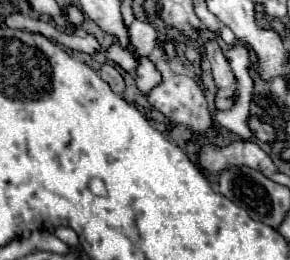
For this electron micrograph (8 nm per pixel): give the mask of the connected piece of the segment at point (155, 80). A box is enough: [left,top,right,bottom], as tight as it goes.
[136,59,160,95]

